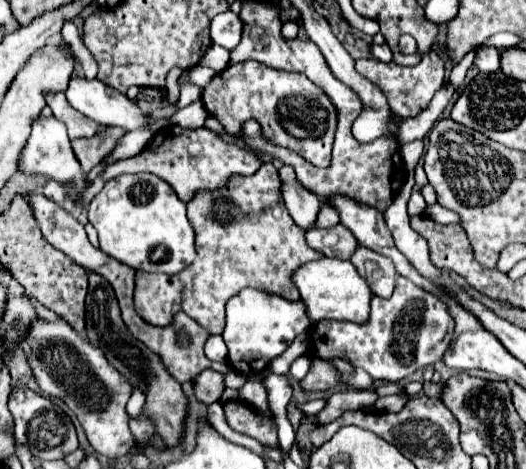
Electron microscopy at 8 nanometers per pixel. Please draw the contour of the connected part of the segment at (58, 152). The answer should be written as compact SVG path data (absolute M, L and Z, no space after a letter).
M40 117L34 123L32 135L30 135L30 139L28 139L28 143L26 143L24 151L22 151L22 163L24 163L24 171L30 173L30 175L44 175L44 177L54 179L54 181L60 181L60 183L74 181L74 187L68 191L68 197L70 199L76 199L78 193L86 187L86 179L82 175L82 169L80 169L78 159L72 153L66 127L58 119L54 119L54 117L50 117L50 119Z

